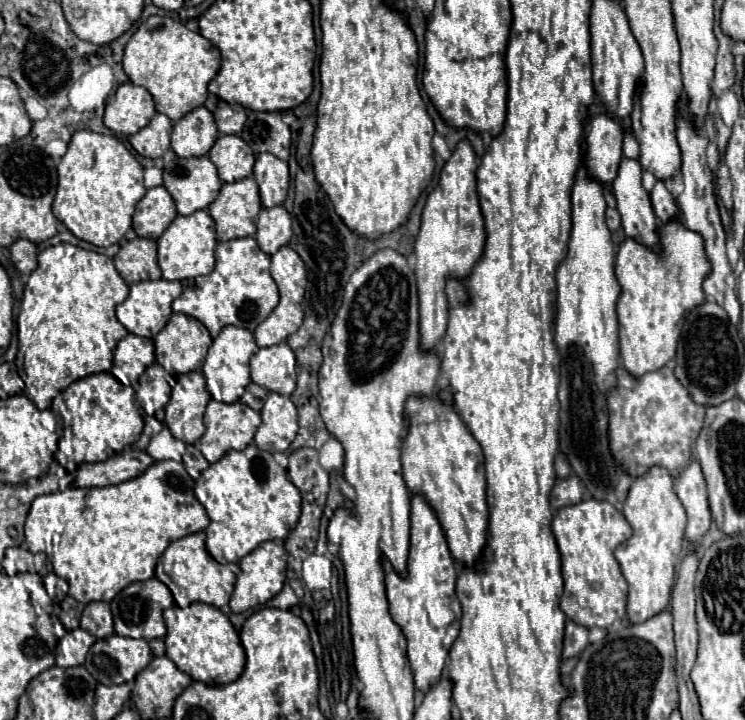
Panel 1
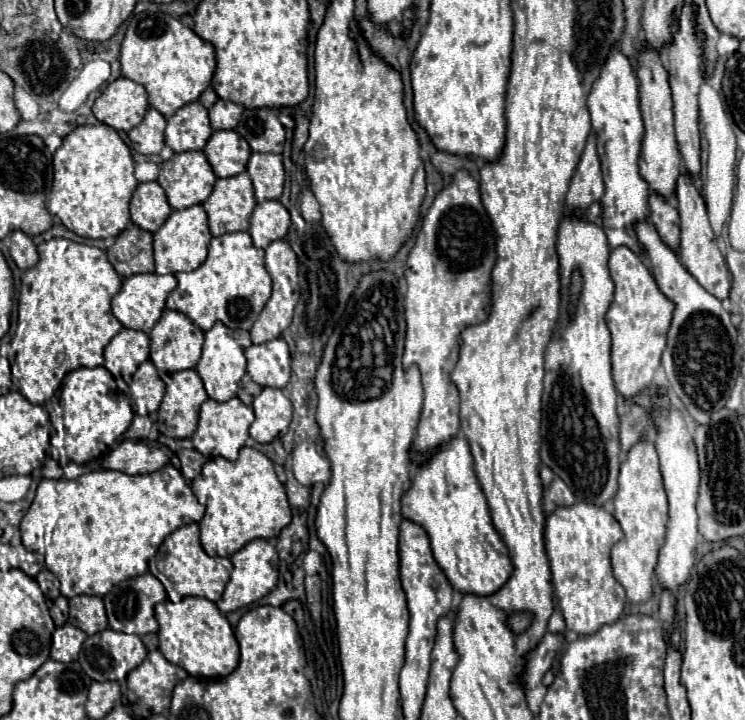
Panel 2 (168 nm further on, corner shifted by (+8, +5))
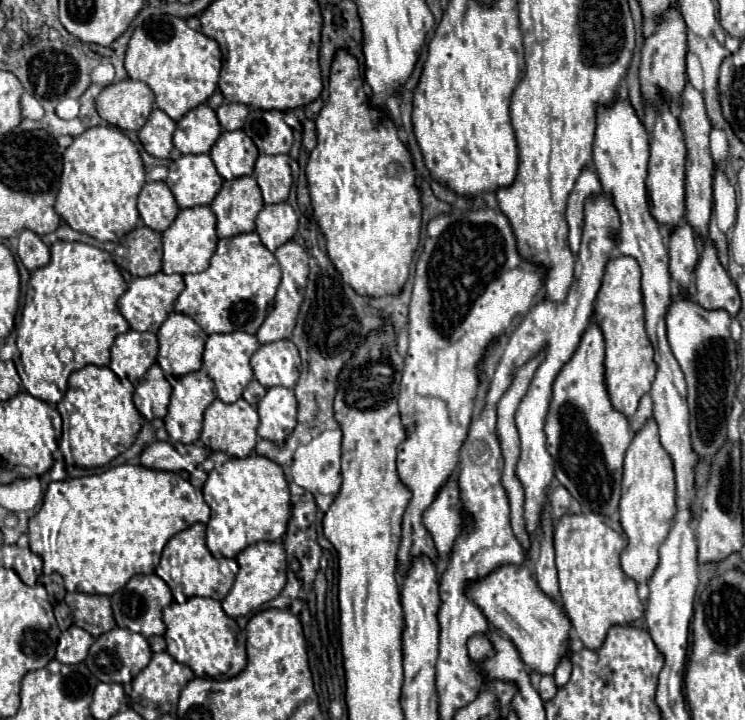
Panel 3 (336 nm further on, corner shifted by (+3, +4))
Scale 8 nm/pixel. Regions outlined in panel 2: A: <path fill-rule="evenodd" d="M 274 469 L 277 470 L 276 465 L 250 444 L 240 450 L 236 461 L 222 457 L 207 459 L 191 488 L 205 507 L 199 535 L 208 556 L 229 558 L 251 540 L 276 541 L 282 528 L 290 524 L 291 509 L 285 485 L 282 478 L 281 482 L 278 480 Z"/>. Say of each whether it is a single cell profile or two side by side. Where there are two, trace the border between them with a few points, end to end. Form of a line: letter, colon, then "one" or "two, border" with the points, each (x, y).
A: one

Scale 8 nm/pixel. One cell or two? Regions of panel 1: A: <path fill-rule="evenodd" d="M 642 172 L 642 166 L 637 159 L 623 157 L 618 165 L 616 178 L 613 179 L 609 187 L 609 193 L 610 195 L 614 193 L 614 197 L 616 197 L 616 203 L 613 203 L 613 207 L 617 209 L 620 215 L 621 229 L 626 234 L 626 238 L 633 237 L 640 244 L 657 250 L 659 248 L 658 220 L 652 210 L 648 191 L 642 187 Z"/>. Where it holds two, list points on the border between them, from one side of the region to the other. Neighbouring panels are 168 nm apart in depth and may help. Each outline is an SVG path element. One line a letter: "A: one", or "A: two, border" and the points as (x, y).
A: one

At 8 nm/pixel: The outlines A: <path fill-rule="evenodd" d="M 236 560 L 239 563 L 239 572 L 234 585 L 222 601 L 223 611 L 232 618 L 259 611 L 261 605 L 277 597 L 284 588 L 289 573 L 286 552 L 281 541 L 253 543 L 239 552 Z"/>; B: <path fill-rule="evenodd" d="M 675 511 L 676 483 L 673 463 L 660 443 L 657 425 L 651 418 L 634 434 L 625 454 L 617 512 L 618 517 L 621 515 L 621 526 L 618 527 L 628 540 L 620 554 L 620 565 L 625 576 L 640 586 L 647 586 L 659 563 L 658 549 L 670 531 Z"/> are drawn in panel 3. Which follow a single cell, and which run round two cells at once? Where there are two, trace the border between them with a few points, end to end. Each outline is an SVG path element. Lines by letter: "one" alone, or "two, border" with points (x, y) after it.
A: one
B: one

